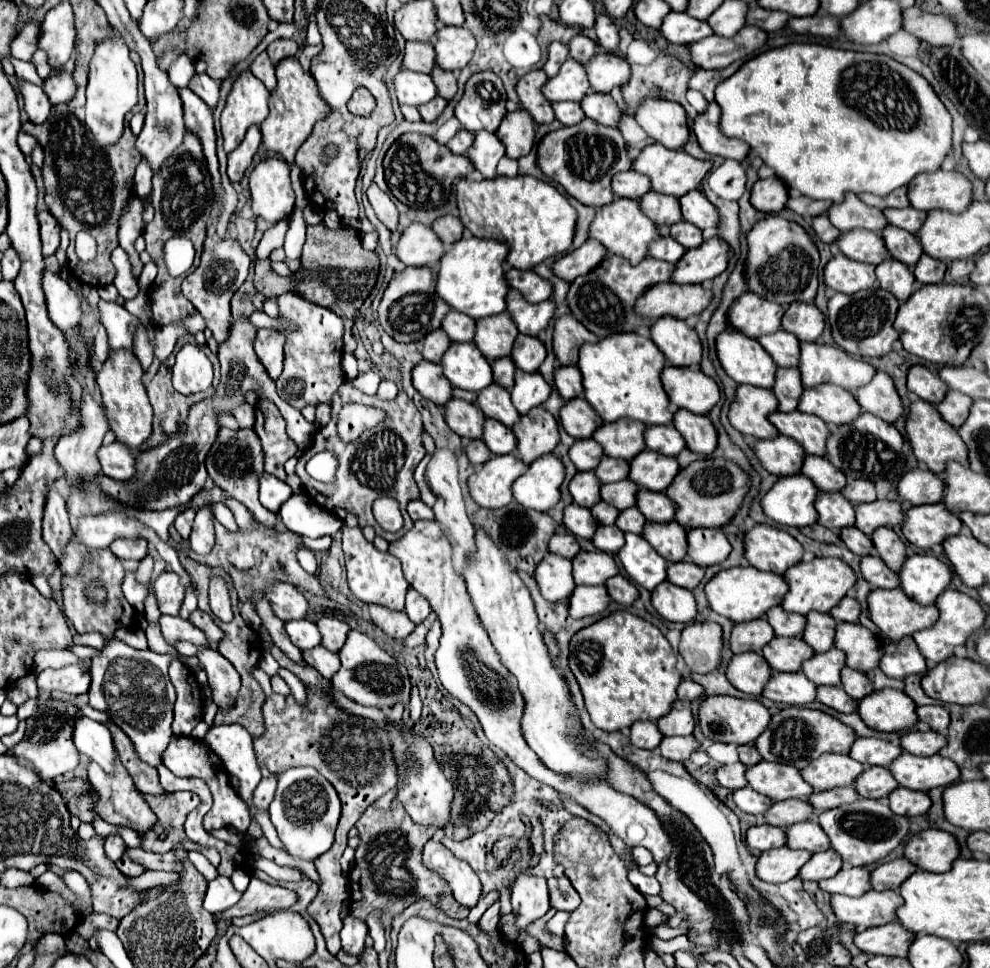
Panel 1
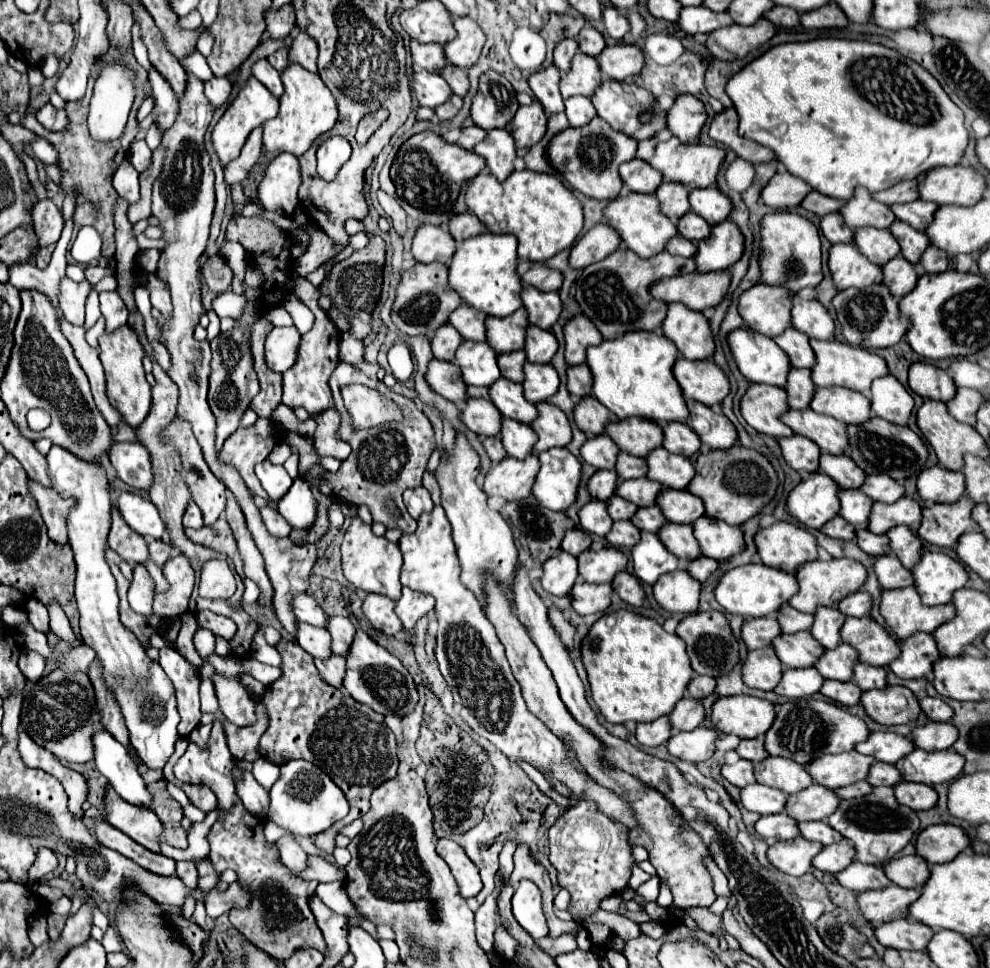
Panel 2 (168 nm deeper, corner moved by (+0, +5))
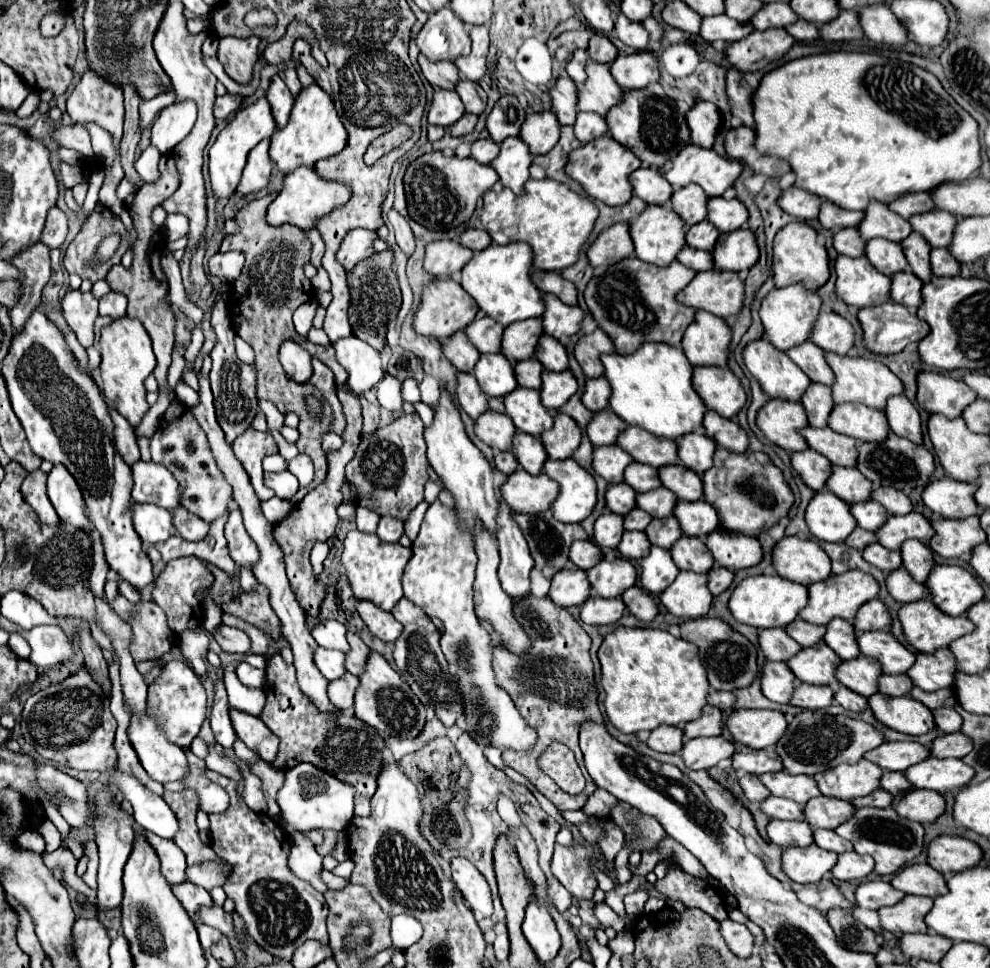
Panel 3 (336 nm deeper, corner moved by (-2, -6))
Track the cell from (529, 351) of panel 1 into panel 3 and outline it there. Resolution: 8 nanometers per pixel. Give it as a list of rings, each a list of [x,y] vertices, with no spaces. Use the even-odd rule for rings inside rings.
[[[547,334],[539,338],[539,344],[535,348],[535,358],[543,364],[545,370],[551,370],[551,372],[563,372],[567,368],[565,348]]]

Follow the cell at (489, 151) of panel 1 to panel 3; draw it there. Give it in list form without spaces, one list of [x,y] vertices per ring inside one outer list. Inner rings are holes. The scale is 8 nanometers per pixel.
[[[507,138],[501,142],[499,156],[491,162],[499,174],[499,182],[511,188],[515,194],[523,194],[523,184],[529,180],[531,154],[521,138]]]

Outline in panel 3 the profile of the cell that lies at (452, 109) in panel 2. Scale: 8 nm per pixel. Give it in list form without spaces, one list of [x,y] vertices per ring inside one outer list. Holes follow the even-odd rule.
[[[463,114],[463,116],[461,116],[451,128],[447,128],[447,130],[449,130],[451,136],[465,136],[465,134],[473,132],[475,124],[477,124],[477,116],[475,116],[475,114]]]

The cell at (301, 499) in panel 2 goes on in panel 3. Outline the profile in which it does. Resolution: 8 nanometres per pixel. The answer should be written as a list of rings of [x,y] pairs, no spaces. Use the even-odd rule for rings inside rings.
[[[273,496],[269,502],[261,502],[263,516],[265,516],[271,524],[277,524],[279,520],[285,520],[285,518],[287,518],[287,512],[291,512],[291,508],[295,508],[293,502],[281,500],[281,498],[277,498],[277,496]]]

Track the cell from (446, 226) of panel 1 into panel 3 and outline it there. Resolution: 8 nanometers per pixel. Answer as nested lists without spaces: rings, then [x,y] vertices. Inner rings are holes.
[[[467,228],[467,230],[461,234],[459,242],[461,242],[465,248],[477,252],[477,250],[485,250],[485,248],[491,244],[491,236],[489,236],[485,230],[479,230],[479,228]]]

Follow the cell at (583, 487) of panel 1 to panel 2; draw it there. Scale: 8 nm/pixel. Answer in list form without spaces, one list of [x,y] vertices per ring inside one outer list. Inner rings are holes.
[[[597,471],[589,479],[587,489],[593,499],[609,501],[617,493],[617,485],[619,485],[619,475],[615,471]]]

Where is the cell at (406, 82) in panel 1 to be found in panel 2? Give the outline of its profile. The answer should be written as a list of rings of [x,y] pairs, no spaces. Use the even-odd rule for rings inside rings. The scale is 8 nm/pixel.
[[[415,69],[411,85],[413,85],[415,97],[419,99],[419,105],[431,107],[431,109],[443,105],[453,95],[451,87],[445,83],[441,75],[429,73],[425,69]]]

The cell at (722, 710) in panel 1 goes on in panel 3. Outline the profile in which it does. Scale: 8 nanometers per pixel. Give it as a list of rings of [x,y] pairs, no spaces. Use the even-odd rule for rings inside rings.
[[[733,710],[725,726],[735,742],[759,750],[773,746],[783,736],[787,720],[775,710]]]

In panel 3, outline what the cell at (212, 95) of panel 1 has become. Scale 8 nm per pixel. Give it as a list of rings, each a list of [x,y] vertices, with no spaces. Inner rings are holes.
[[[233,94],[217,96],[217,100],[215,100],[215,108],[213,108],[215,118],[217,118],[217,120],[225,120],[225,118],[229,118],[229,116],[239,108],[241,100],[243,100],[241,96],[233,96]]]

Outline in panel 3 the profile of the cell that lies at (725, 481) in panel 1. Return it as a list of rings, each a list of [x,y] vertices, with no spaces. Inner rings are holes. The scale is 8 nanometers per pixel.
[[[717,448],[713,468],[703,474],[703,498],[717,510],[719,522],[725,530],[745,536],[757,536],[769,530],[783,516],[787,516],[793,504],[791,488],[783,480],[781,470],[769,460],[767,454],[729,454],[723,448]]]

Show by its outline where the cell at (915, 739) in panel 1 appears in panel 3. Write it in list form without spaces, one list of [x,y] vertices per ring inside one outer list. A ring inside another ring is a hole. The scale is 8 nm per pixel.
[[[955,732],[955,734],[945,734],[937,736],[933,744],[929,746],[929,752],[933,758],[963,758],[967,752],[971,752],[971,738],[967,740],[965,734]]]

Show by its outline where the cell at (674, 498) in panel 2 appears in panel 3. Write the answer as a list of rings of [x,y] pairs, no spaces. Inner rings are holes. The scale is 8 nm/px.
[[[697,500],[697,502],[677,502],[677,506],[673,510],[673,516],[679,520],[681,530],[687,536],[703,538],[707,532],[713,532],[713,530],[719,528],[717,512],[705,500]]]

